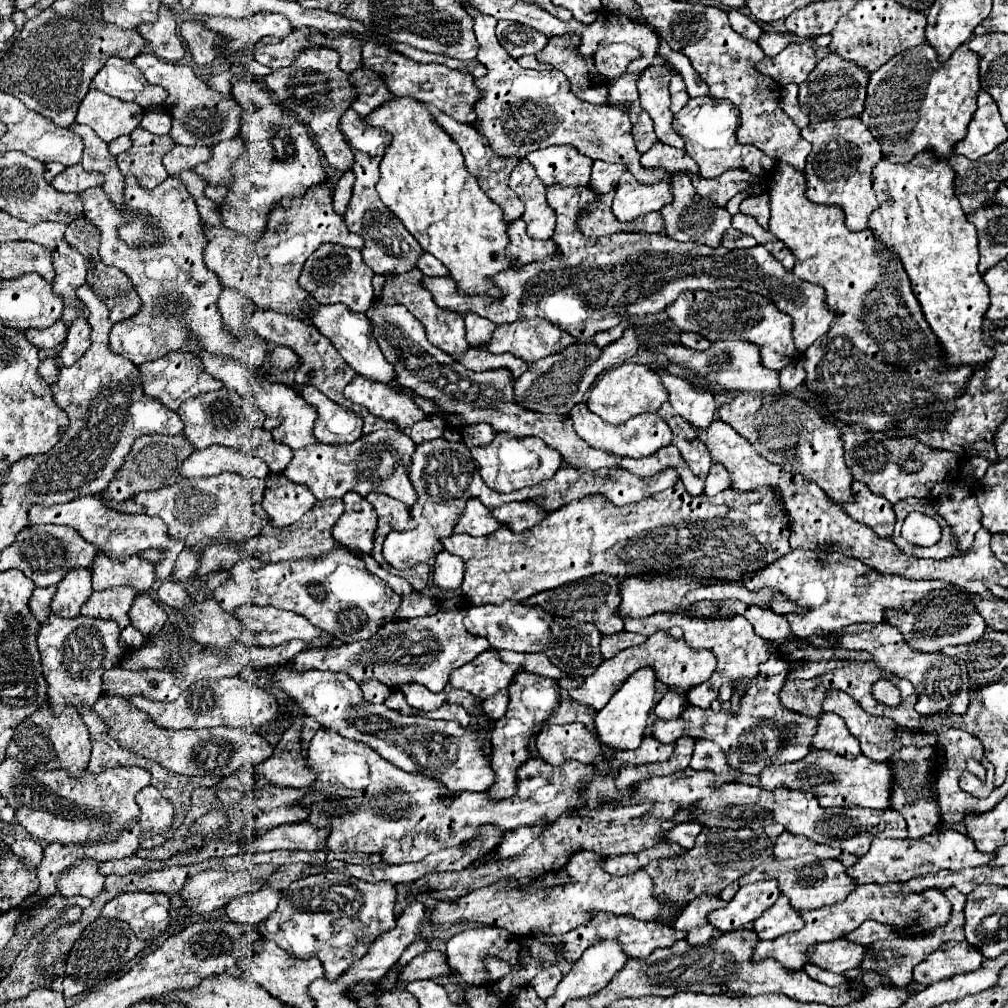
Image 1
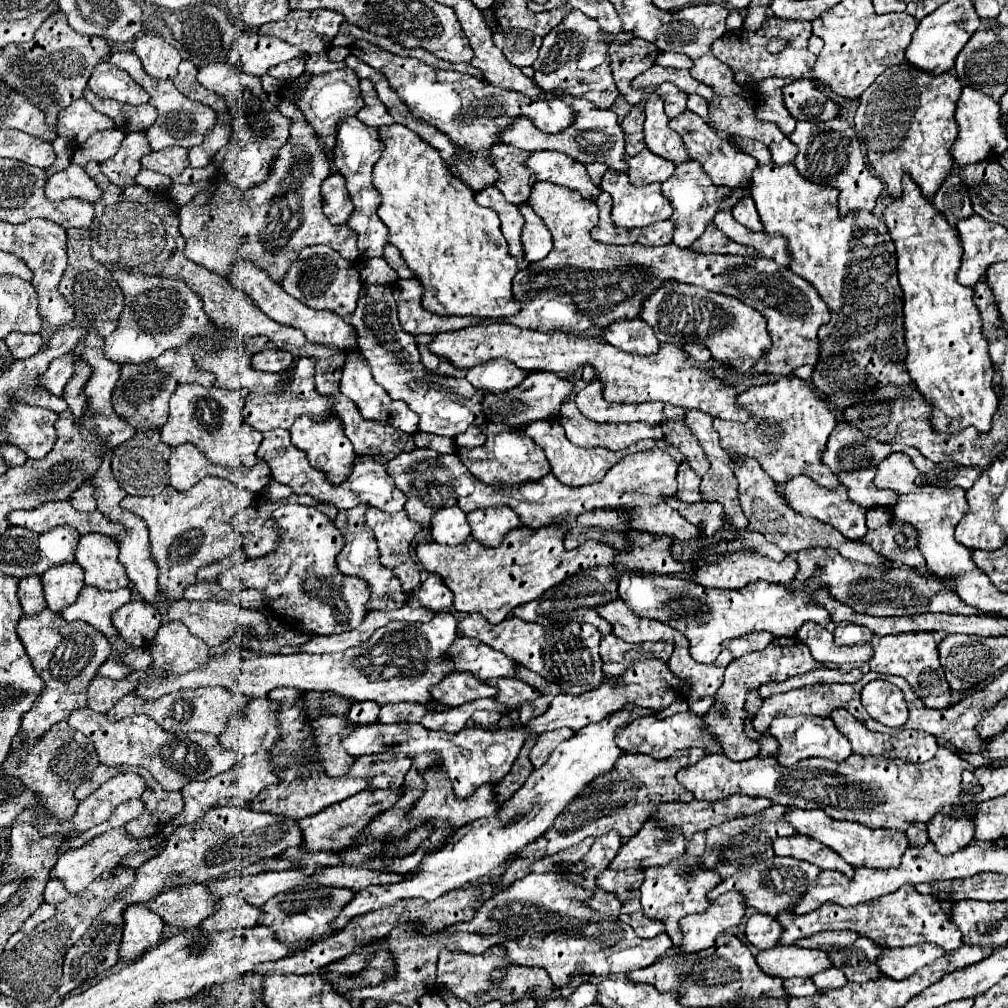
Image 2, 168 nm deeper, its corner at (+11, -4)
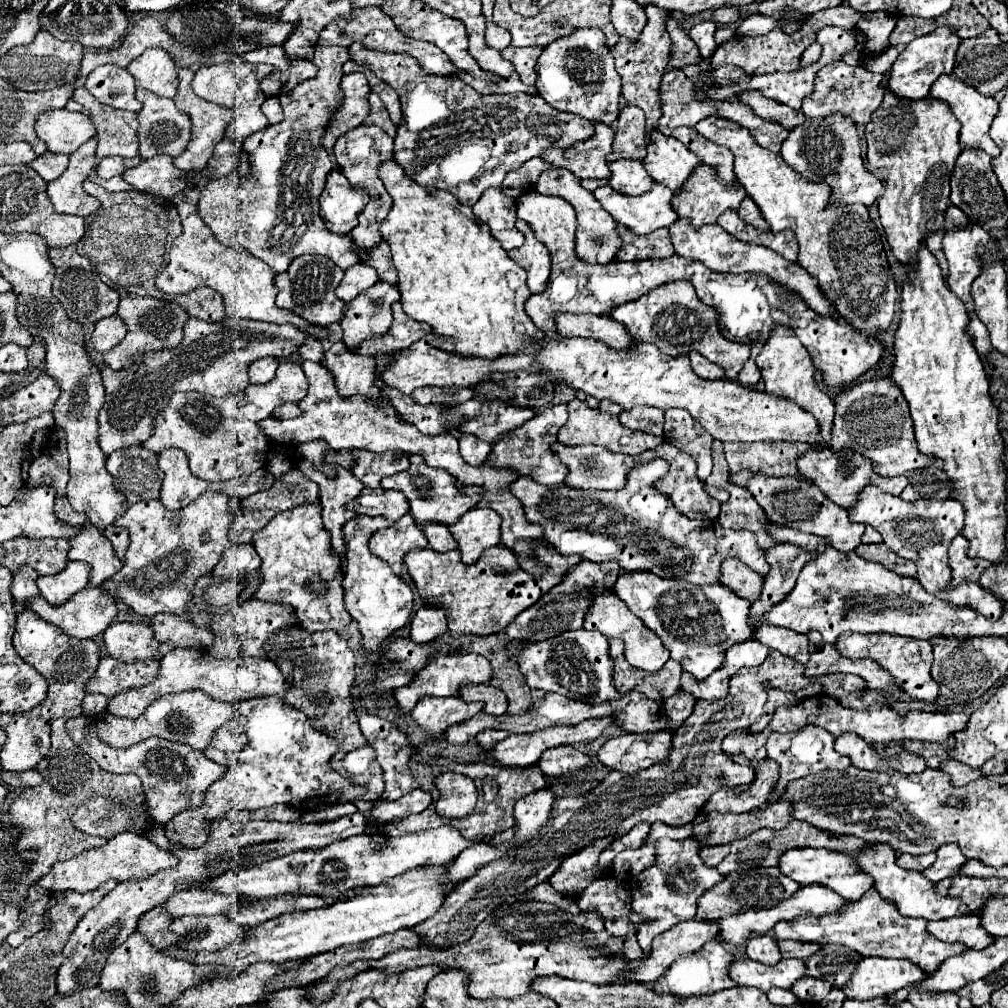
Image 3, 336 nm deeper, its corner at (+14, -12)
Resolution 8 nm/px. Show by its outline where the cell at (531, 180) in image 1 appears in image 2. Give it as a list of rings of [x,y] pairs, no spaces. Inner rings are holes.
[[[520,204],[520,214],[524,216],[526,224],[522,228],[522,246],[524,246],[524,260],[528,264],[544,260],[552,250],[552,234],[546,230],[544,222],[534,214],[528,204]]]

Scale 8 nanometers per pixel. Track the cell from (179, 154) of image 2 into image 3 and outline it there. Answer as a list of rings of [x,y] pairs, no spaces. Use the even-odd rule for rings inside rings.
[[[167,154],[153,156],[151,160],[143,160],[139,166],[127,170],[123,178],[139,192],[149,192],[153,196],[171,198],[177,192],[181,192],[181,178],[183,178],[183,190],[187,186],[187,174],[175,168],[173,158]]]

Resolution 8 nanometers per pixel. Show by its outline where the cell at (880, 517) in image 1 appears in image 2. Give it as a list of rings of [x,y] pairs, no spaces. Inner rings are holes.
[[[796,476],[796,478],[788,480],[786,484],[778,484],[776,488],[782,494],[782,498],[788,500],[788,506],[792,506],[792,510],[802,514],[804,518],[816,518],[820,522],[834,526],[844,538],[862,540],[864,534],[868,532],[868,528],[866,528],[866,508],[850,502],[850,498],[846,494],[848,490],[842,484],[838,484],[834,490],[828,490],[828,488],[822,488],[820,484],[816,484],[808,476]]]

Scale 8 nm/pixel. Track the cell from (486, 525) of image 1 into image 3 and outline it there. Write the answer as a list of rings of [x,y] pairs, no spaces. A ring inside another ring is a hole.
[[[427,524],[425,526],[425,536],[429,540],[429,546],[437,552],[449,552],[457,548],[457,540],[449,532],[449,526],[445,524]]]

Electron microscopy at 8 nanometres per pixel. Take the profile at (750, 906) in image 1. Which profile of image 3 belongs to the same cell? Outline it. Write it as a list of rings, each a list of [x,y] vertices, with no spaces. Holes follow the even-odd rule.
[[[709,920],[679,922],[653,940],[651,954],[637,968],[629,970],[625,978],[635,982],[655,982],[669,970],[669,966],[679,956],[701,950],[701,946],[709,940],[715,940],[717,934],[719,934],[717,922]]]

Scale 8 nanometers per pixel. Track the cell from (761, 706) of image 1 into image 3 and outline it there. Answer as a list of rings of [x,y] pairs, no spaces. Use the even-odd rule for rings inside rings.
[[[659,730],[653,734],[623,734],[607,740],[597,758],[613,770],[633,774],[669,758],[671,732]]]

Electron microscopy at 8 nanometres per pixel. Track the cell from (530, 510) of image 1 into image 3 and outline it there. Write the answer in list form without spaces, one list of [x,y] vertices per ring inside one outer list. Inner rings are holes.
[[[473,508],[449,528],[459,542],[461,560],[473,564],[481,552],[501,542],[501,516],[489,508]]]

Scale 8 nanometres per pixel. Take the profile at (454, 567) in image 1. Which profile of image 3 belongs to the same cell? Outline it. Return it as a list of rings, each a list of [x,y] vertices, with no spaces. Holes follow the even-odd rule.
[[[423,604],[411,618],[411,638],[415,642],[429,642],[447,630],[445,610],[441,606]]]

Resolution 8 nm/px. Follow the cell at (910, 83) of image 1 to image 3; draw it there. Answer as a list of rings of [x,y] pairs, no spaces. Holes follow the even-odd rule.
[[[885,88],[881,108],[873,114],[873,120],[865,128],[869,170],[883,182],[885,188],[879,198],[881,224],[901,264],[913,262],[917,246],[923,242],[927,232],[941,228],[945,206],[951,204],[949,178],[953,174],[955,160],[961,154],[959,126],[961,124],[953,118],[947,102],[933,96],[921,100],[899,98]]]

